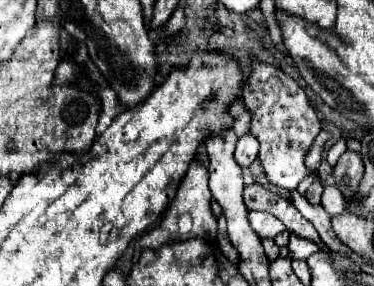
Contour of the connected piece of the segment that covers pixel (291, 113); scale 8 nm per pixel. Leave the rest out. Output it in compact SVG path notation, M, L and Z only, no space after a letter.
M255 61L253 73L243 91L243 103L253 115L251 135L261 145L259 161L265 169L265 177L279 189L295 191L297 185L311 175L311 171L305 167L305 155L321 131L321 121L309 105L307 95L281 69Z

